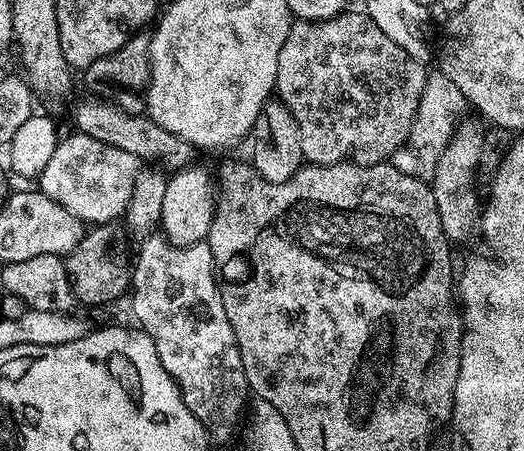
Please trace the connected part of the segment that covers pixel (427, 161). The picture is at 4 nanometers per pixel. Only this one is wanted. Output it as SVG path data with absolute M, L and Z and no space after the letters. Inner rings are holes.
M435 70L430 73L423 87L419 109L415 111L415 121L411 131L406 133L405 139L394 149L395 152L389 156L390 163L394 164L397 170L409 174L413 178L424 182L430 181L437 169L438 159L445 150L452 136L457 129L455 115L465 108L465 101L461 90L449 82L443 73Z

